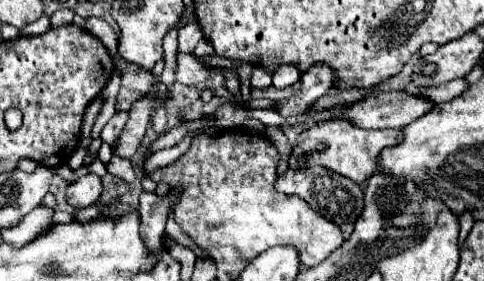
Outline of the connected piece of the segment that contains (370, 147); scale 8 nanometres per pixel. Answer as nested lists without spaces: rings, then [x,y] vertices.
[[[345,119],[319,121],[311,129],[299,135],[297,147],[293,147],[289,167],[291,169],[311,169],[315,165],[327,167],[353,179],[355,183],[365,183],[379,169],[379,155],[385,147],[393,147],[403,141],[401,129],[361,129]]]

